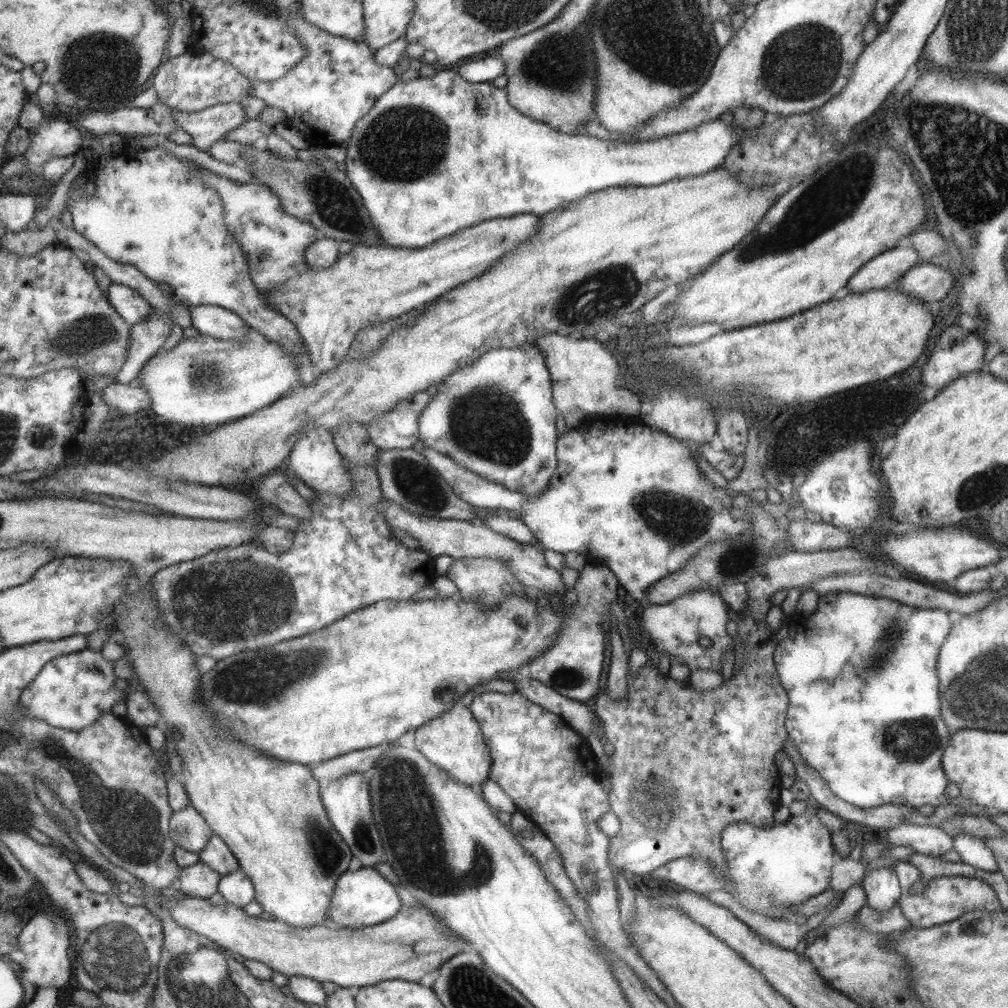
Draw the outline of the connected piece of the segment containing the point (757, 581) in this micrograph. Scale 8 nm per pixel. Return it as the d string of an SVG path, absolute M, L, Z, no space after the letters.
M853 546L835 550L801 552L789 550L785 554L767 559L744 582L748 592L745 609L738 614L739 621L732 624L735 638L742 640L741 668L738 674L721 682L715 690L698 692L689 684L675 683L671 676L662 676L654 665L644 665L634 674L627 670L625 698L613 700L605 693L588 702L601 722L602 733L613 745L613 753L605 772L611 791L608 793L609 812L620 822L616 835L608 837L607 860L616 875L629 874L647 878L652 870L665 862L687 856L706 858L718 872L726 870L723 852L718 843L722 830L734 822L748 822L753 826L773 824L772 814L779 806L779 777L773 764L773 755L783 748L787 740L784 720L787 710L787 693L773 667L773 650L782 637L781 632L771 631L765 617L771 603L769 595L776 590L793 587L807 588L817 578L830 574L854 573L870 570L881 576L901 579L904 573L896 566L865 553Z

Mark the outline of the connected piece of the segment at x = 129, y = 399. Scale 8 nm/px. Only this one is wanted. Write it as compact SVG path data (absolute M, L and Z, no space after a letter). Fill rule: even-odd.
M113 381L101 391L101 399L108 406L116 406L120 414L135 414L149 406L146 390L140 386L129 386Z

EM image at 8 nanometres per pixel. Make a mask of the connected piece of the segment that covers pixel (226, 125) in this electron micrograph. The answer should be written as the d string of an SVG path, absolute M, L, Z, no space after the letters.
M236 102L217 103L195 112L169 109L175 127L191 137L191 145L198 151L207 152L215 141L245 120L243 107Z

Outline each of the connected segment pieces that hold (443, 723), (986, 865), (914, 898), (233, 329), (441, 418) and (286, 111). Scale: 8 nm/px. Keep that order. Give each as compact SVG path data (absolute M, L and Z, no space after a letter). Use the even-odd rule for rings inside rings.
M455 703L445 710L444 713L429 719L412 732L415 738L413 748L419 751L430 763L438 766L441 770L445 770L453 780L467 786L473 786L473 784L480 785L485 779L489 779L488 772L491 764L489 751L487 751L487 746L483 741L480 726L467 707Z
M960 832L953 838L953 850L960 855L962 863L985 872L997 871L994 856L982 841L982 838L970 834L961 834Z
M896 860L890 868L893 869L894 875L899 881L898 908L900 908L902 918L906 918L911 927L929 928L933 925L940 925L972 910L1004 911L991 886L977 878L957 875L934 877L927 882L922 893L909 893L909 887L921 878L919 869L907 860Z
M200 304L187 308L191 318L190 326L204 335L241 342L248 331L249 326L242 318L222 306Z
M534 340L526 342L521 348L509 349L509 348L493 348L482 354L479 360L474 360L467 366L452 372L443 382L440 382L437 386L437 393L429 398L427 406L420 414L420 426L418 429L418 440L421 440L425 447L437 450L441 454L448 456L453 462L459 466L470 470L477 474L477 476L488 480L489 482L495 482L503 485L509 490L516 490L521 495L526 495L528 498L537 497L540 492L545 490L548 485L548 480L554 474L556 469L556 440L557 432L555 432L555 416L557 411L553 407L553 398L551 396L552 386L549 376L549 371L545 368L542 354L536 347Z
M293 15L286 20L286 26L294 32L296 40L304 48L305 54L300 58L296 65L290 66L285 74L279 76L273 81L250 81L250 91L248 96L255 96L263 100L264 106L279 108L285 116L284 123L291 128L295 128L305 135L305 139L311 142L329 142L343 143L349 140L349 134L355 126L355 122L361 118L399 76L393 73L389 66L375 64L372 51L363 41L351 40L348 38L333 36L316 26L309 24L300 16Z

